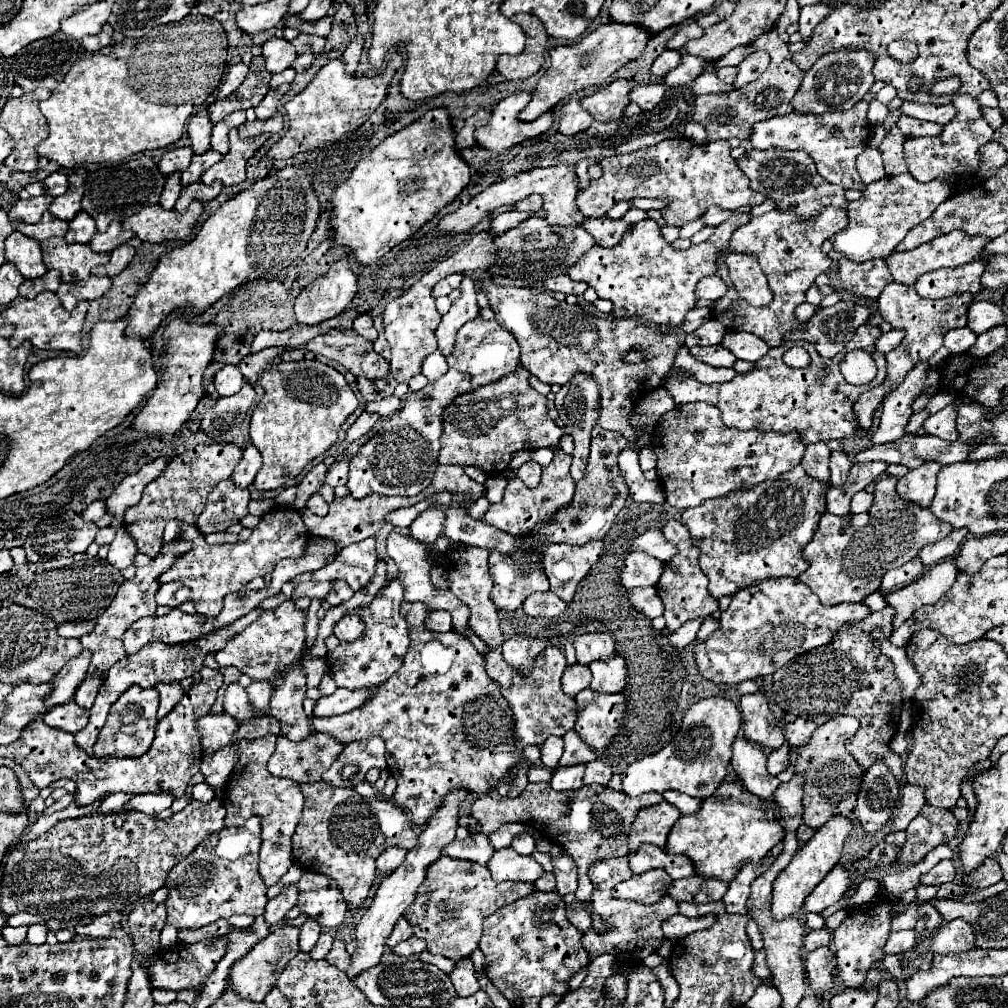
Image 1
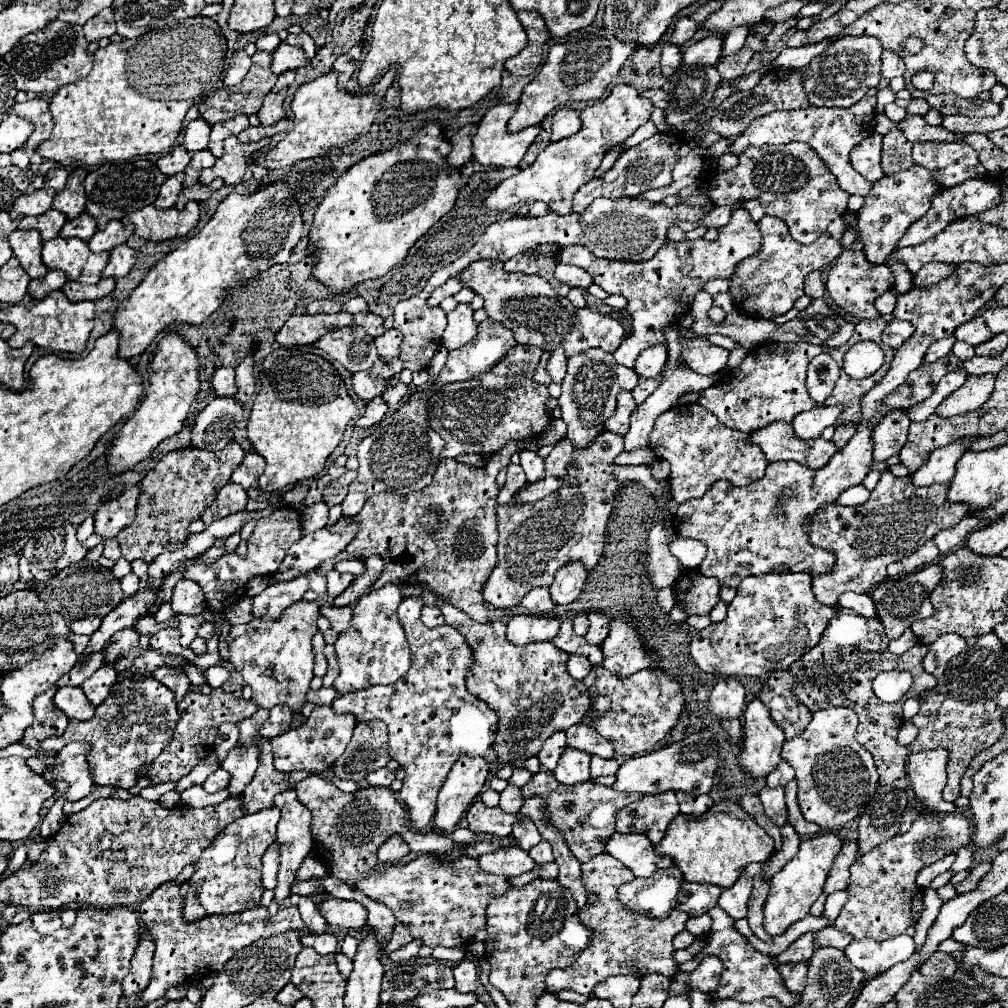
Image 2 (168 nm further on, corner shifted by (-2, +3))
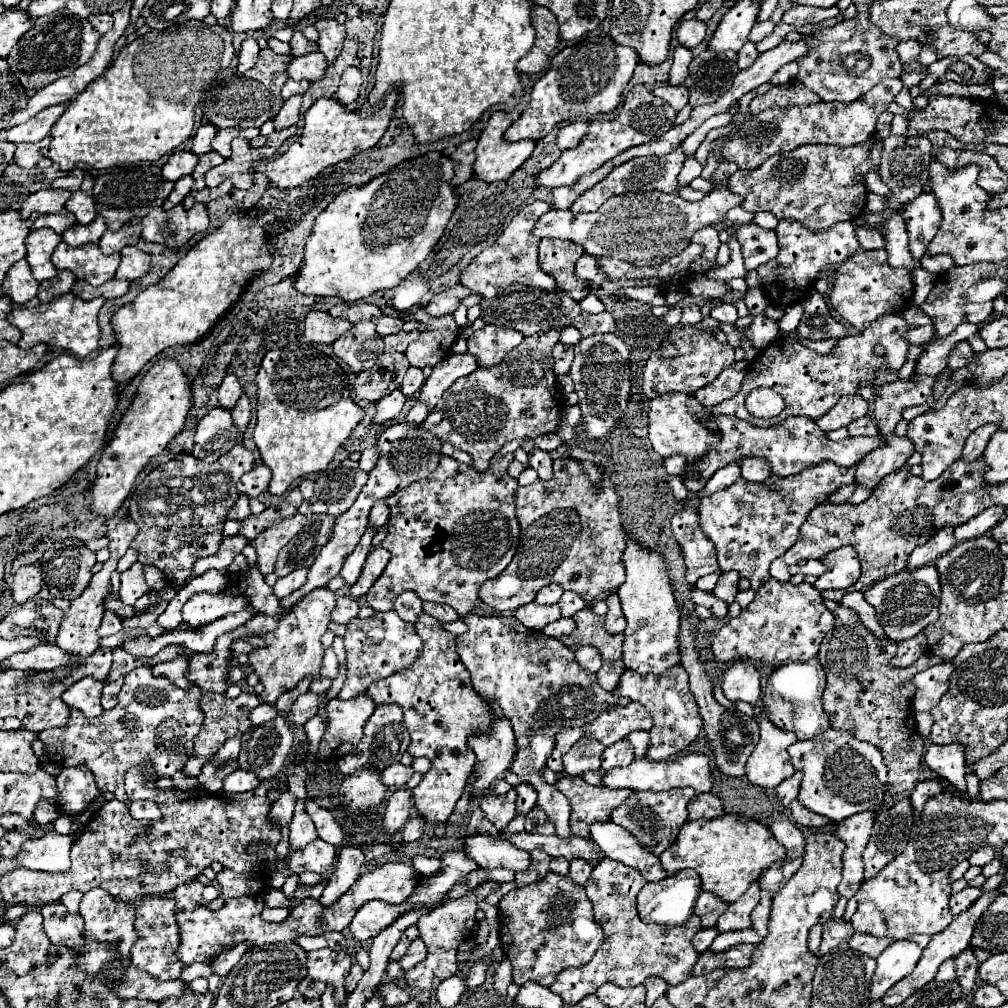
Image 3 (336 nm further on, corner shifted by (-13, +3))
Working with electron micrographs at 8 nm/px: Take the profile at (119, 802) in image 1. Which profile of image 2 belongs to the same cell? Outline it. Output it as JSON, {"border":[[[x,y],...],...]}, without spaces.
{"border":[[[176,782],[153,785],[142,789],[139,796],[149,801],[158,801],[165,793],[173,790],[175,787]]]}

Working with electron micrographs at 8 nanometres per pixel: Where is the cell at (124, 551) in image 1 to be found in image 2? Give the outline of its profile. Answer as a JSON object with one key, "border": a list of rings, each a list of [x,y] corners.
{"border":[[[119,558],[111,568],[111,571],[113,576],[115,576],[115,580],[121,580],[121,578],[125,578],[131,572],[131,564],[125,558]]]}

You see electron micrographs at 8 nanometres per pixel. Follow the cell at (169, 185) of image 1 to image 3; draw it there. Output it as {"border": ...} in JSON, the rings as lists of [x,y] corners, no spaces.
{"border":[[[182,176],[182,178],[174,184],[174,190],[170,192],[170,196],[168,196],[166,202],[162,204],[162,208],[164,208],[164,210],[170,210],[170,208],[174,208],[176,204],[180,204],[180,202],[186,198],[186,194],[192,190],[192,184],[194,184],[192,176]]]}

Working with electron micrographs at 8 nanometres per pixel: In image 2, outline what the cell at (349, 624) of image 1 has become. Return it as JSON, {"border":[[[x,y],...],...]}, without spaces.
{"border":[[[323,604],[321,606],[321,614],[331,622],[331,628],[337,632],[343,632],[345,628],[349,628],[349,620],[351,620],[351,608],[349,606],[331,606],[331,604]]]}

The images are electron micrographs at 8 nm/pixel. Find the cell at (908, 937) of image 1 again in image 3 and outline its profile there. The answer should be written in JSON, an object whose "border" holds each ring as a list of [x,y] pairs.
{"border":[[[910,940],[892,942],[878,958],[876,972],[872,976],[872,1000],[880,1000],[888,988],[892,988],[898,980],[908,976],[922,956],[922,948]]]}

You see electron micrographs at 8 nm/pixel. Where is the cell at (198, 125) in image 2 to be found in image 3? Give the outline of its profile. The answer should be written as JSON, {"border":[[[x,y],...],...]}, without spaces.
{"border":[[[202,124],[202,126],[196,130],[196,134],[194,134],[192,152],[194,152],[196,156],[208,154],[208,152],[212,150],[210,144],[212,144],[212,138],[216,136],[216,132],[218,132],[218,128],[216,128],[214,124]]]}

